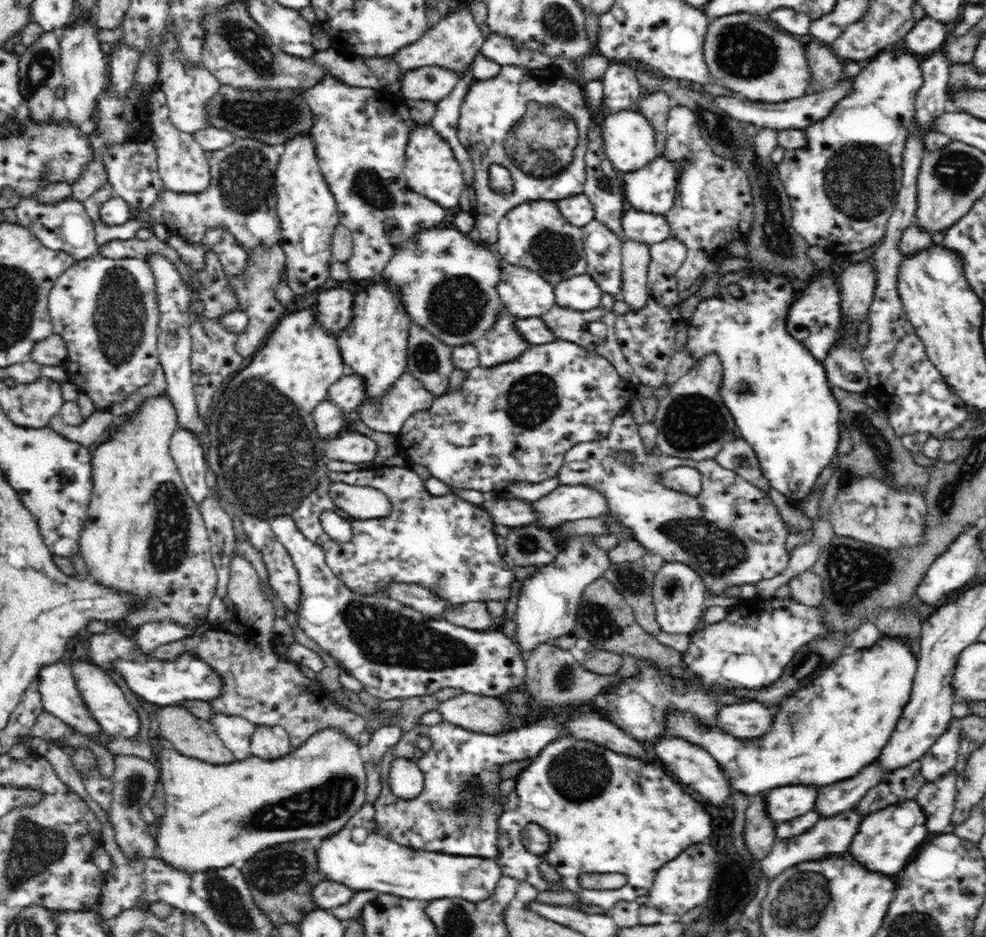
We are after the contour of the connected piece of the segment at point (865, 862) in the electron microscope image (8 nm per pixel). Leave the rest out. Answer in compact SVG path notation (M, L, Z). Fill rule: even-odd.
M915 799L874 812L858 824L848 850L850 859L856 862L856 866L872 871L872 874L896 878L894 874L902 872L906 865L910 864L910 861L917 856L923 840L926 841L928 836L928 829L924 825L926 821L924 812L921 812L921 807Z

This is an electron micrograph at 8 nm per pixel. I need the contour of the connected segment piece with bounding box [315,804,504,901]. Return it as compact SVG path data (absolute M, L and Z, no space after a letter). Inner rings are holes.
M370 805L364 806L363 810L336 834L326 837L326 840L316 842L316 868L324 878L334 883L342 883L353 891L372 890L382 894L393 894L397 897L412 898L416 900L434 900L440 896L460 896L466 900L486 900L496 888L496 884L504 874L496 859L478 856L453 856L444 855L440 852L427 852L401 846L388 839L378 831L375 822L375 812ZM362 828L366 832L366 838L362 844L356 844L352 840L352 830Z

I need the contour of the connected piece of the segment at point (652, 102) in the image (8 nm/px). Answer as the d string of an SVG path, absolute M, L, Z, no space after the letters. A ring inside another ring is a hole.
M658 90L645 93L644 96L637 103L639 113L644 115L652 128L654 129L654 136L656 136L656 148L660 152L660 156L664 154L664 144L666 144L666 123L669 117L670 98L668 94Z

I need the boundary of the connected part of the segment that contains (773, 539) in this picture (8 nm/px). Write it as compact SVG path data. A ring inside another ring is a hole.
M627 408L618 412L608 436L602 437L601 440L576 444L567 450L557 476L560 484L590 487L600 493L609 513L616 517L623 526L628 527L634 534L635 540L638 540L644 548L654 554L660 554L668 563L682 563L692 568L692 571L696 572L696 575L704 582L704 592L708 598L725 597L723 592L730 586L755 585L760 580L768 580L782 574L788 566L790 556L786 549L788 529L764 486L757 487L744 480L733 470L720 466L714 458L692 460L664 454L660 456L648 454L638 434L639 425L634 422ZM618 448L635 449L639 461L638 466L628 467L616 462L612 458L612 452ZM677 467L696 468L701 472L703 483L698 496L693 497L660 486L662 484L660 474Z

